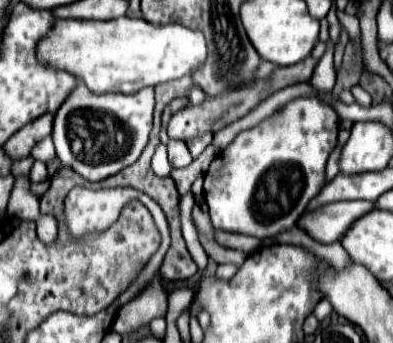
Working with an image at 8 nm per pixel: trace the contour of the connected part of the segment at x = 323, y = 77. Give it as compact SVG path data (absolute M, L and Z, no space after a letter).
M332 46L326 52L324 60L320 60L318 74L312 76L310 84L318 92L330 92L334 88L334 84L336 84L336 70L334 70L334 62L332 62Z

